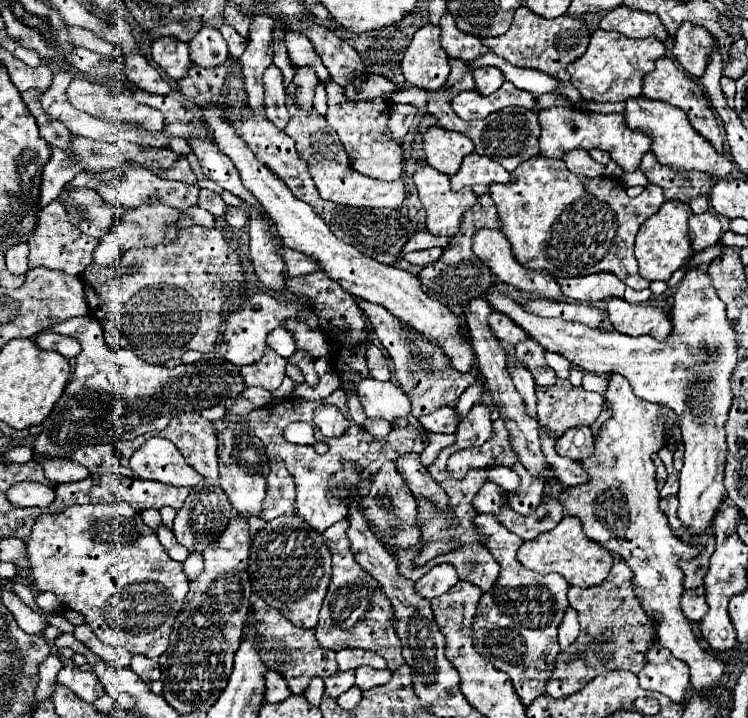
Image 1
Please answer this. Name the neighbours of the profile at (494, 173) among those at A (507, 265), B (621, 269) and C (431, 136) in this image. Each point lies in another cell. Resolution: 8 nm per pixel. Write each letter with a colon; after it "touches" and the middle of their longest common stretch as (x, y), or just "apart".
A: apart
B: touches (502, 182)
C: touches (461, 162)

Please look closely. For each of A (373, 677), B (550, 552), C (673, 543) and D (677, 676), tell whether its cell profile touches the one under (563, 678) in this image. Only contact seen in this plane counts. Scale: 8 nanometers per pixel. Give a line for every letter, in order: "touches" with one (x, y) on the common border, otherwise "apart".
A: apart
B: touches (595, 584)
C: touches (633, 587)
D: touches (645, 657)

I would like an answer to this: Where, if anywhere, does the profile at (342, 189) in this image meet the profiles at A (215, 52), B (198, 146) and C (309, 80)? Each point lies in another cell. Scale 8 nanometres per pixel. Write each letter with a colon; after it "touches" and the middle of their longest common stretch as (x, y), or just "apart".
A: apart
B: apart
C: touches (299, 108)

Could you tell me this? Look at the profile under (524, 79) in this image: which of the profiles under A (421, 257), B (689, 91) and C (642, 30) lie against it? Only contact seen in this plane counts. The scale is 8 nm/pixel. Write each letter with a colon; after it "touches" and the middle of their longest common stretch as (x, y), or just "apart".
A: apart
B: apart
C: apart

